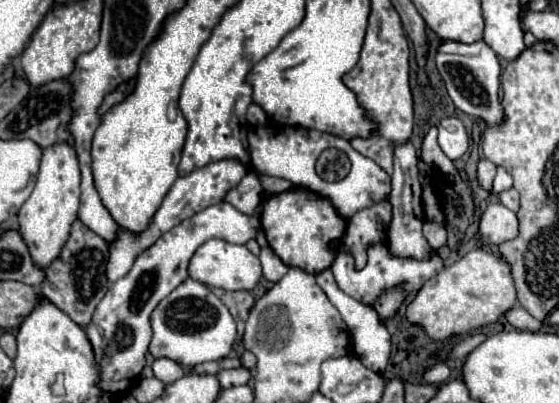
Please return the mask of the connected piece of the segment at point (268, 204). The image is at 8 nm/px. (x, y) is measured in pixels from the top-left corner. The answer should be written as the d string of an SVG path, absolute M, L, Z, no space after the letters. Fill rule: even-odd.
M294 189L292 193L280 193L264 201L262 229L272 251L288 267L300 267L302 271L316 275L332 265L336 251L330 249L330 243L344 235L346 221L336 213L328 199L308 189Z

